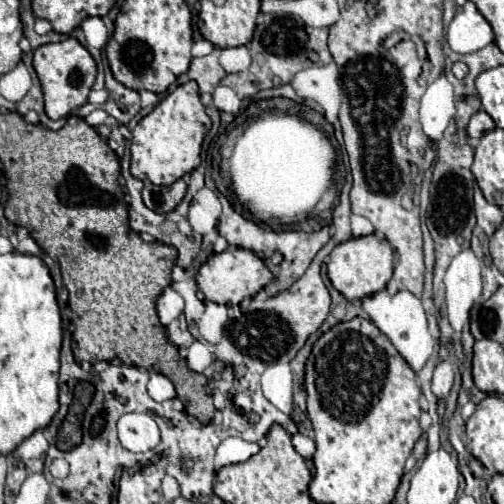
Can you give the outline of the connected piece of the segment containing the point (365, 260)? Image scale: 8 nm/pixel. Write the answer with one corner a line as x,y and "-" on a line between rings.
368,234
362,238
352,238
344,244
338,244
326,264
328,278
332,286
350,302
362,300
366,296
372,296
374,292
380,292
386,288
390,276
392,276
392,262
394,262
394,250
388,244
386,238
378,234

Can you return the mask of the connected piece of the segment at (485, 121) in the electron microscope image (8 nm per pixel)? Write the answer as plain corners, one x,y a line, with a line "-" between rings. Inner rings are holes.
478,110
472,118
470,118
470,124
468,124
468,136
472,140
478,140
482,138
486,132
492,132
496,126
494,126
494,120
484,112
484,110

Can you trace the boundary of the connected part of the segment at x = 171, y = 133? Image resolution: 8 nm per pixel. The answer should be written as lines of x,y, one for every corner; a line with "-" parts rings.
190,80
178,86
132,130
132,146
130,146
132,176
138,180
148,180
156,186
174,184
184,174
200,166
200,148
208,130
210,130
210,118
200,102
198,84

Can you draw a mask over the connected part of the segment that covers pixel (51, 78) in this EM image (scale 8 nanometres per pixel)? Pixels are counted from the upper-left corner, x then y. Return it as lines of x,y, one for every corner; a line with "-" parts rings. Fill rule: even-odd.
68,38
58,44
44,44
34,52
34,70
40,78
46,114
52,120
60,120
70,116
76,108
88,102
88,92
96,80
96,62
88,54
88,50
76,40

